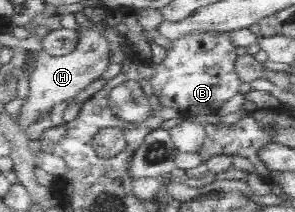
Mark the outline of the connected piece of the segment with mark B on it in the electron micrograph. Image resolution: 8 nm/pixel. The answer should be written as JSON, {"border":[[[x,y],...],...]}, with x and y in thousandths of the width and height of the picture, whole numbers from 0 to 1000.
{"border":[[[661,142],[580,193],[553,292],[505,307],[505,401],[546,509],[593,514],[614,542],[736,533],[800,434],[820,377],[800,340],[810,255],[776,156],[753,142]]]}

